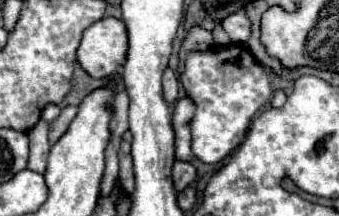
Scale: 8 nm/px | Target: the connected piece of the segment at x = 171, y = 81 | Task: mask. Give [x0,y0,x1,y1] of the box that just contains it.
[162,69,180,103]

